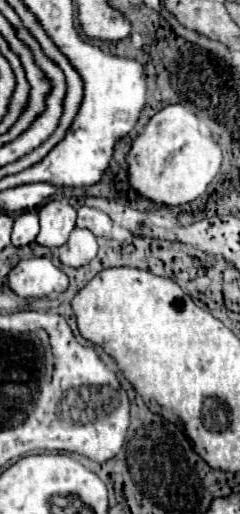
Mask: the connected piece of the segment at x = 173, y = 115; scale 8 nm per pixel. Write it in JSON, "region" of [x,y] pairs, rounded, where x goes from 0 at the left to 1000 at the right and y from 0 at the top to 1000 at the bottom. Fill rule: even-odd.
{"region":[[[713,202],[629,226],[596,257],[546,276],[521,311],[538,362],[563,374],[654,397],[754,401],[829,385],[863,370],[871,354],[913,335],[921,288],[838,253],[804,218],[771,214],[754,202]]]}

